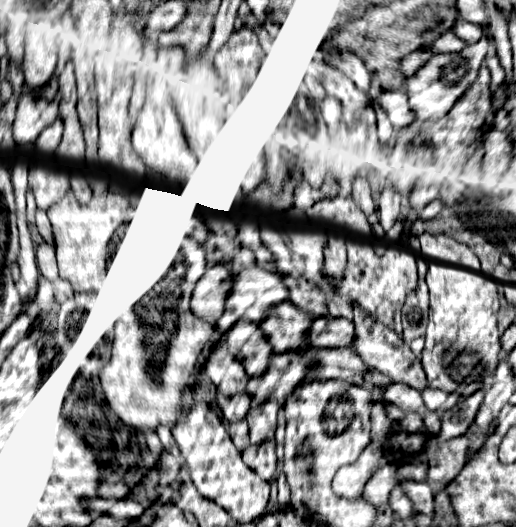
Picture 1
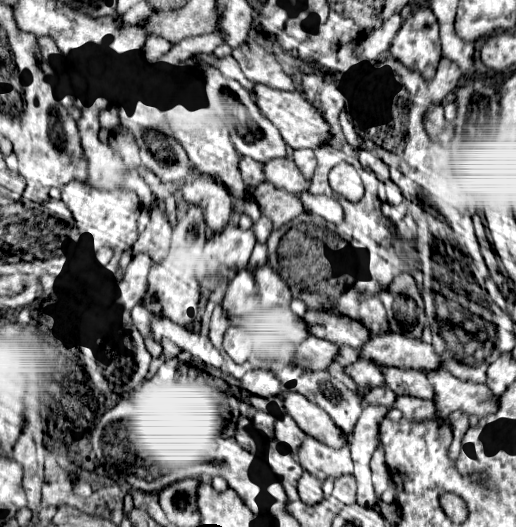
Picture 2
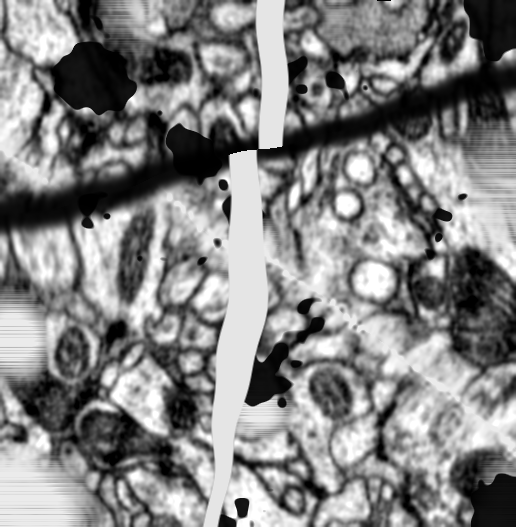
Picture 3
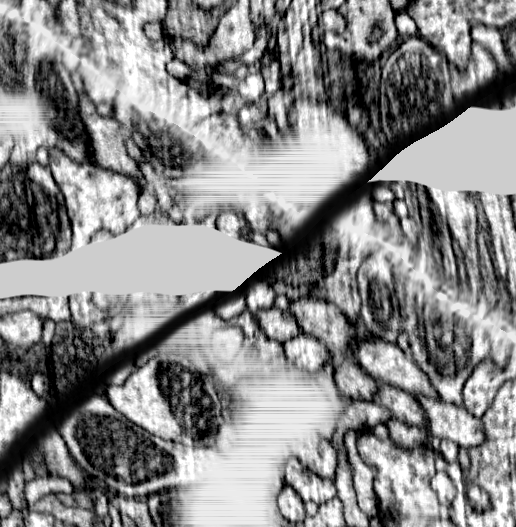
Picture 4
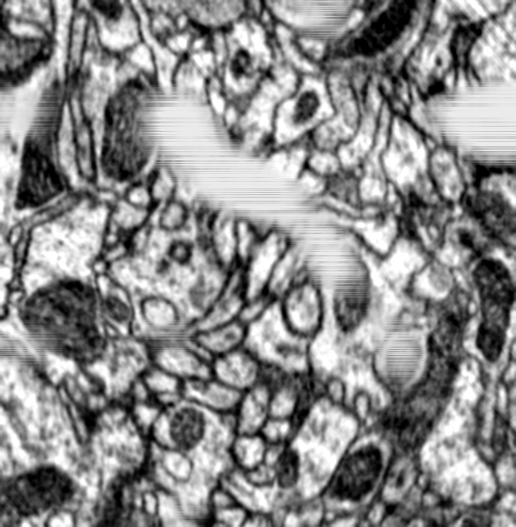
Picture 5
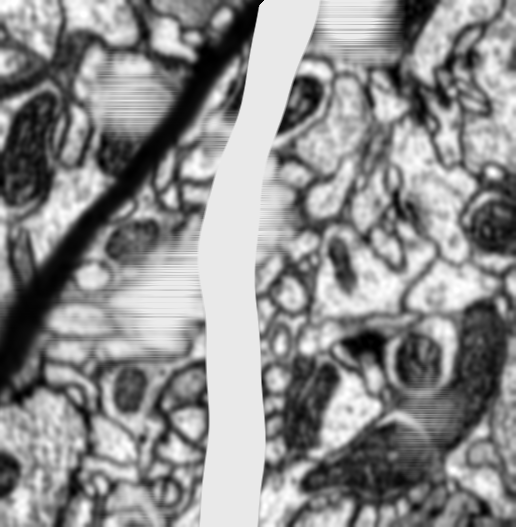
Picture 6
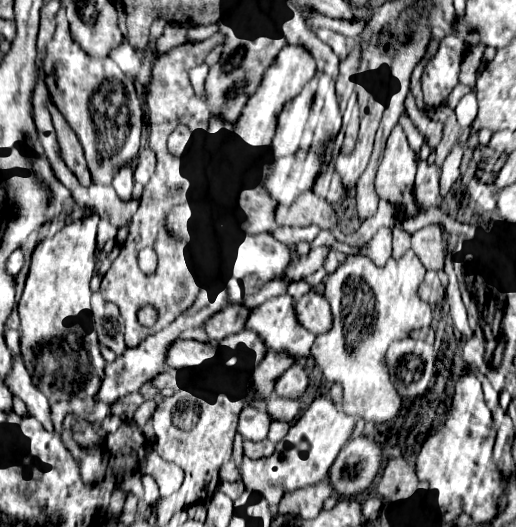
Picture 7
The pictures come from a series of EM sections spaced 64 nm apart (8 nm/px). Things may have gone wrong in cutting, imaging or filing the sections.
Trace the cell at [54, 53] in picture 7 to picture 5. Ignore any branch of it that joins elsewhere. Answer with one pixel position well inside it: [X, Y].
[127, 143]

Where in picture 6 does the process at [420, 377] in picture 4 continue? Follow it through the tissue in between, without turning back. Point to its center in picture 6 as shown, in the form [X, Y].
[74, 319]

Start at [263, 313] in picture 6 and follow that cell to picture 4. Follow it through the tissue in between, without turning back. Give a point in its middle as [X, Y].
[273, 325]

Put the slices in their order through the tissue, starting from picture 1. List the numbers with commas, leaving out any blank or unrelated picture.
1, 7, 5, 3, 6, 2, 4

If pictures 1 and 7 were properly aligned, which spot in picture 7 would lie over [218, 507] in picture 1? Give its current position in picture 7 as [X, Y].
[304, 495]

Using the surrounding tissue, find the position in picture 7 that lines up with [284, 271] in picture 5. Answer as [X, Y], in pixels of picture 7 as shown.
[282, 278]

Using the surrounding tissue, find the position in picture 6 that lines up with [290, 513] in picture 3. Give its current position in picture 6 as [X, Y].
[176, 513]

